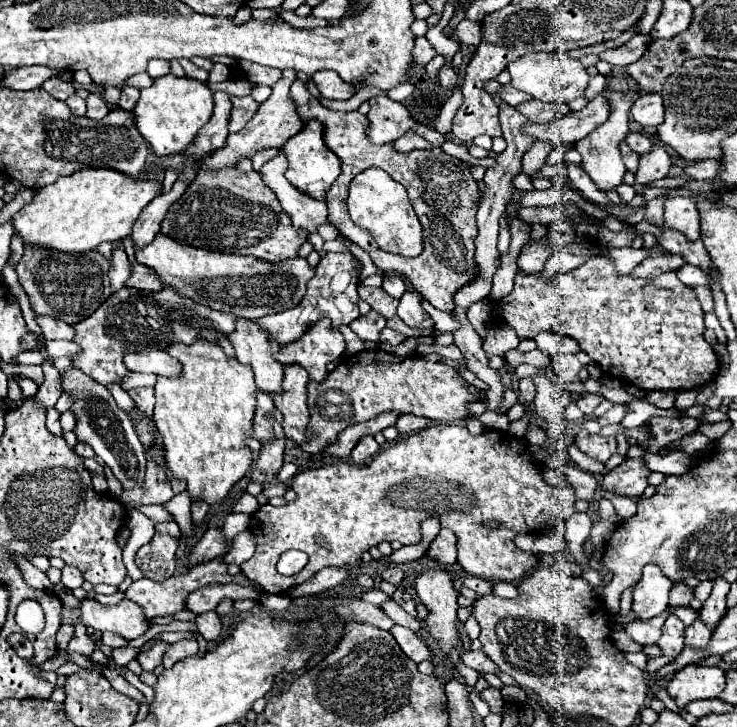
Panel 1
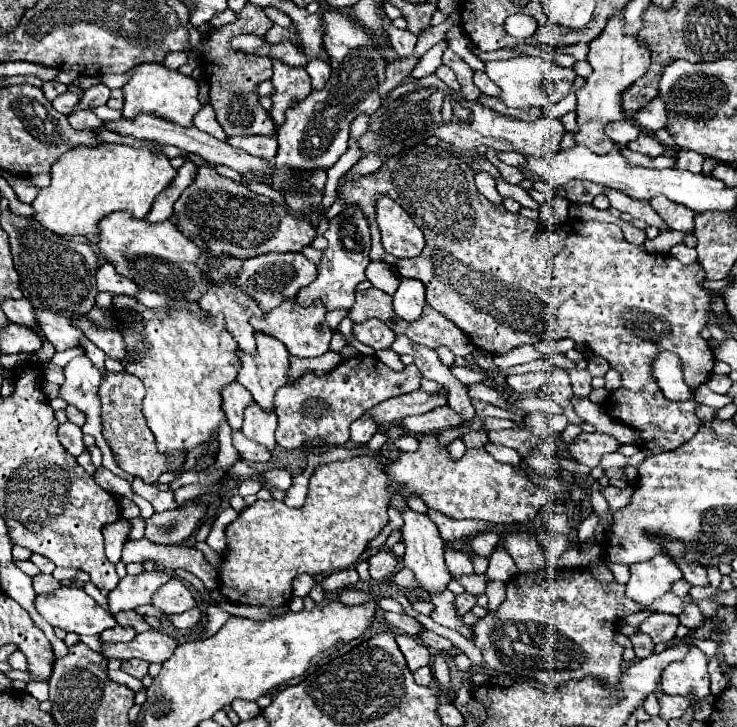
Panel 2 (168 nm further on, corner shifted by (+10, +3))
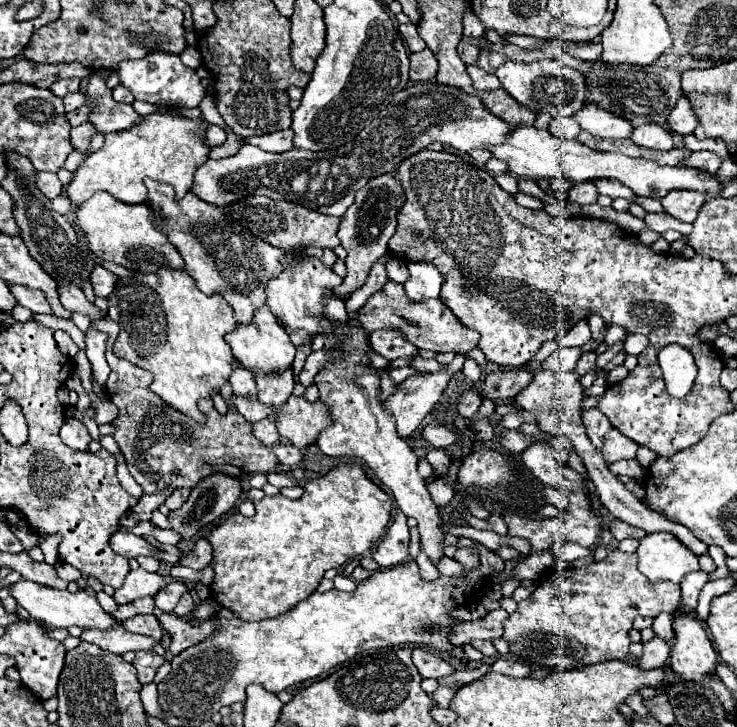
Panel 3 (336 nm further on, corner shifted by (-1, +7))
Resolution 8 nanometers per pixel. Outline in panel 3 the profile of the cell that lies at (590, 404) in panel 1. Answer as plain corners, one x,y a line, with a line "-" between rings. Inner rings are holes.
585,352
581,358
579,358
579,362
577,362
577,374
587,374
591,368
593,368
593,364
595,364
595,352

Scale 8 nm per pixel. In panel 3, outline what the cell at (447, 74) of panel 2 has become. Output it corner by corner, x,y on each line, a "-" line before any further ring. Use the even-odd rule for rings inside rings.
467,66
467,72
469,72
469,76
473,80
473,86
477,90
497,90
501,86
495,74
483,72
479,66

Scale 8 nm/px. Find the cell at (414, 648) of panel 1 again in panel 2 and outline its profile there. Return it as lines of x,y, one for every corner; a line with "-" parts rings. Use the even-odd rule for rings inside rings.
398,634
396,636
396,644
400,646
404,658
406,658
406,664
408,668
414,672
422,666
430,666
430,652
424,644
420,644
418,640
414,640
412,636
406,636
406,634

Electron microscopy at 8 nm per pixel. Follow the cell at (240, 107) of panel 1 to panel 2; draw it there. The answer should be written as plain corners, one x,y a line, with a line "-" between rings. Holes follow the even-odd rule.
246,4
242,12
238,12
238,20
234,24
226,24
214,30
206,42
206,52
198,58
204,70
204,78
210,84
210,104
216,112
216,120
224,128
228,136
250,136
250,134
272,134
274,124
268,118
268,112
258,102
256,84
262,80
270,80
272,76
272,62
270,58
250,56
244,52
236,52
230,48
230,38
234,34
258,34
264,36
266,30
272,26
264,10
256,4

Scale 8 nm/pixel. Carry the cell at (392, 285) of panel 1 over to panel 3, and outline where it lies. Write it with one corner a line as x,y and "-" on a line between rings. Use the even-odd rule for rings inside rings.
391,258
387,262
387,276
389,280
395,280
399,284
405,284
407,282
407,276
409,276
409,270
407,270
407,264
403,260
397,260
397,258

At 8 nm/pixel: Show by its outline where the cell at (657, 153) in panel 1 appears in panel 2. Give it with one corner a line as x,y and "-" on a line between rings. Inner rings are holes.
646,132
640,134
634,142
630,142
628,148
646,156
660,156
664,152
664,146
652,134
646,134

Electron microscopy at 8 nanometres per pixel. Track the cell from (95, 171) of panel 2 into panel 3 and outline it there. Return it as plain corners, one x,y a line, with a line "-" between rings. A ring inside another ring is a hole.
147,114
135,128
127,128
123,132
113,132
105,136
105,144
101,150
89,154
89,158
83,160
83,164
73,174
73,180
67,188
67,196
81,204
91,194
105,190
113,194
117,200
129,202
129,204
141,204
147,198
147,188
143,184
145,176
171,184
177,192
177,196
183,196
191,190
191,174
193,170
209,160
211,148
199,140
199,136
205,136
209,122
203,118
181,118
171,114

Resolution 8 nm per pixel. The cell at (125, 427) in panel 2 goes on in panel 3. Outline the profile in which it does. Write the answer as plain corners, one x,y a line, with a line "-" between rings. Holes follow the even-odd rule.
106,318
92,322
92,326
109,336
107,362
111,366
111,376
105,388
109,400
119,408
119,416
113,422
117,428
113,438
125,454
131,476
145,494
159,494
165,488
193,488
199,480
213,472
227,472
229,476
243,478
257,472
269,474
277,470
277,456
253,436
253,426
243,420
239,412
229,410
227,414
219,414
213,400
201,400
201,412
205,416
203,424
175,412
175,408
163,404
163,400
151,392
149,386
153,380
147,370
113,356
111,346
119,333
118,324

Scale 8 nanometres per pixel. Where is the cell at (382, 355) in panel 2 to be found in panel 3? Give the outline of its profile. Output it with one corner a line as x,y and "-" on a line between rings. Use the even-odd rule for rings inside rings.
407,366
407,367
402,367
402,368
390,369
389,376
394,382
399,384
405,381
407,378
409,378
409,376
416,374
416,372
417,372
416,370

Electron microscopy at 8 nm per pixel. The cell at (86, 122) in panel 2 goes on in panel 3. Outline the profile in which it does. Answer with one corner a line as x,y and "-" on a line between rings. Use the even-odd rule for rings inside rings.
85,122
85,124
77,126
77,128
71,128
71,144
73,144
73,148
79,150
79,152
87,152
89,140
91,140
91,136
95,132
97,132
95,126
89,124
89,122

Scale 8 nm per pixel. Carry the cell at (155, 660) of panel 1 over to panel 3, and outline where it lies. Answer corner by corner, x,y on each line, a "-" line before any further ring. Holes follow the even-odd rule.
153,650
137,652
137,654
135,654
135,662
133,662
133,666
137,668
139,682
141,682
141,684
149,684
149,682
153,682
155,672
157,672
157,668
159,668
163,662
165,662
165,658
159,656
159,654
155,654

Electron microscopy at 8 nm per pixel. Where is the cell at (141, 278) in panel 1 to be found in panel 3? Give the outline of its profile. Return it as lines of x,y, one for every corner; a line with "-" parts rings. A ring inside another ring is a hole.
95,266
91,272
91,284
95,290
95,296
109,296
113,292
113,286
117,282
117,276
105,270
103,266

